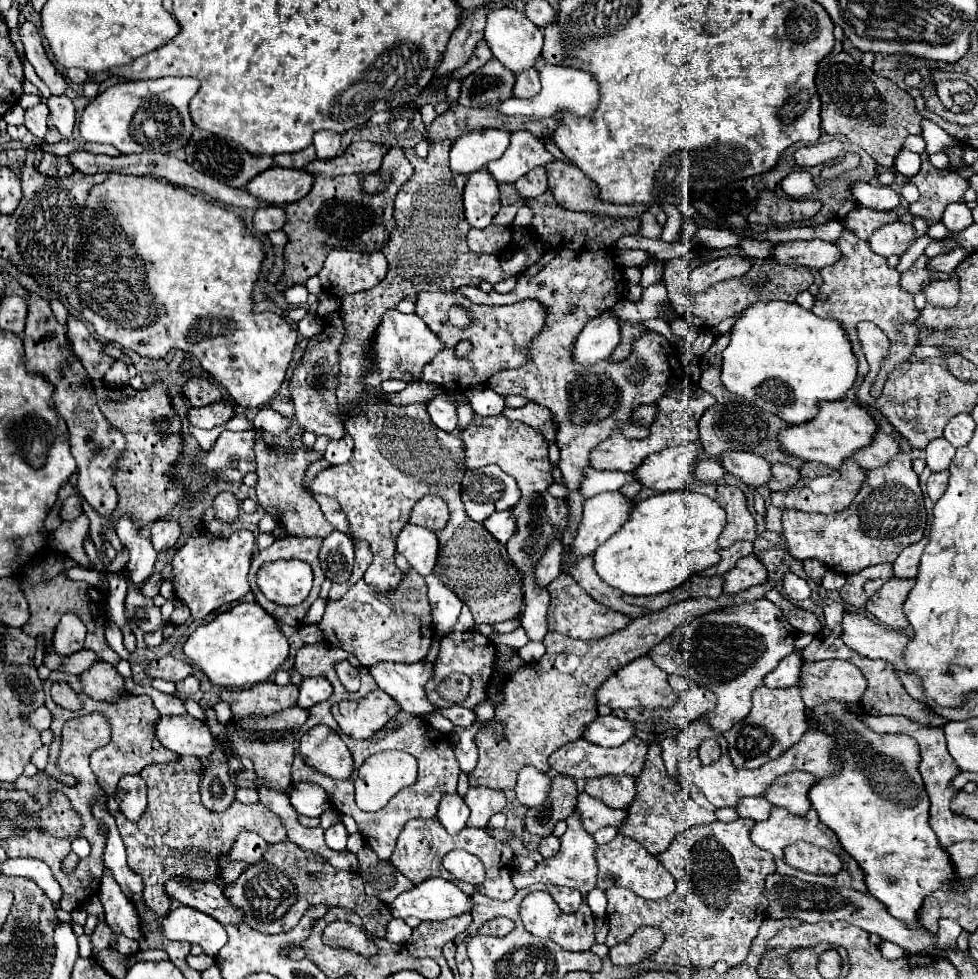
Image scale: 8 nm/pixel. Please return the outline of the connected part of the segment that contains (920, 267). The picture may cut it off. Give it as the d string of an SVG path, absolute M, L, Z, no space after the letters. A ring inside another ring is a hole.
M922 254L914 264L912 264L912 268L908 268L908 270L902 274L902 278L900 278L902 288L906 288L906 290L912 292L912 294L916 294L916 292L922 290L922 282L924 282L924 278L926 278L926 274L928 274L926 268L924 268L924 264L926 264L924 258L926 258L926 256Z

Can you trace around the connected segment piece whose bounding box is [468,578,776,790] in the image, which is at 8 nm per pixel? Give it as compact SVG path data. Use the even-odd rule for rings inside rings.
M766 580L754 588L738 594L722 594L718 598L690 598L670 608L640 616L632 620L626 628L598 638L598 640L574 640L558 632L548 632L544 638L546 654L536 664L526 664L514 674L508 674L504 684L504 702L496 710L498 718L506 724L506 740L498 742L492 730L484 728L476 734L474 742L478 748L478 766L470 772L470 786L488 786L492 790L514 788L518 772L522 766L534 766L542 772L550 770L548 756L568 742L582 738L582 730L594 722L596 712L596 690L622 666L648 654L656 644L660 644L674 628L694 622L698 616L708 612L738 606L742 602L752 602L764 598L768 590L776 586L774 580Z

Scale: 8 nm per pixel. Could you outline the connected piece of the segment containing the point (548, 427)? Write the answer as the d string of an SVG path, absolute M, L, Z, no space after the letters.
M526 404L522 408L506 408L504 416L508 416L510 420L520 420L532 428L536 428L538 432L542 432L542 436L546 438L546 442L554 442L554 424L550 420L550 412L538 404Z

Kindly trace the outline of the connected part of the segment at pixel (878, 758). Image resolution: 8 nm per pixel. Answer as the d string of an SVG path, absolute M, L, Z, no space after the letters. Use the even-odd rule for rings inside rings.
M842 702L816 708L812 718L818 720L818 730L838 740L836 752L844 758L838 776L820 778L812 786L812 806L862 868L868 892L884 902L892 916L917 928L914 914L924 898L936 890L954 888L952 882L958 878L948 852L940 848L928 824L930 802L918 772L918 744L910 736L874 734L862 724L862 716L846 712Z

